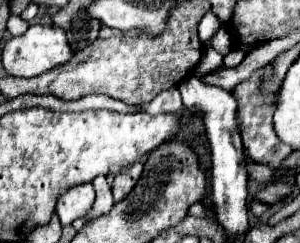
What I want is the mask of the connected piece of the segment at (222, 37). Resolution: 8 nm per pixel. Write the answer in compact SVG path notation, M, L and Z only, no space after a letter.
M222 24L222 26L220 26L220 30L212 36L212 40L208 40L208 42L206 42L206 46L214 46L214 48L216 48L220 54L224 54L224 56L230 52L232 38L230 38L230 32L226 30L226 26L224 26L224 24Z

